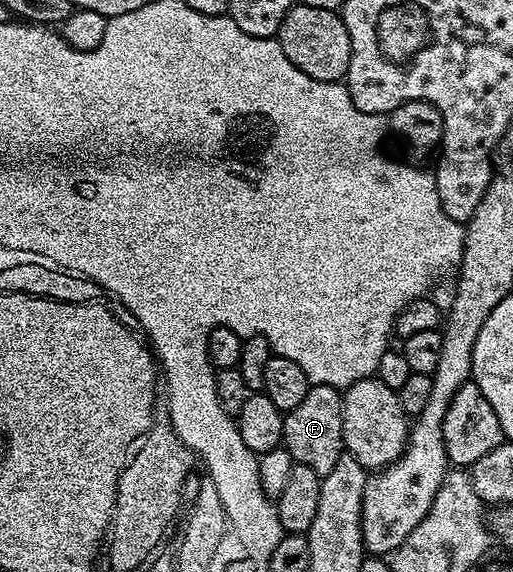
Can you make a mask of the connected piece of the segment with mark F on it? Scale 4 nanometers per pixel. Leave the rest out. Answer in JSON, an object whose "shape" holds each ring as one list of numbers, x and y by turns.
{"shape":[[312,385,311,391,297,404,297,408,286,411,283,416,282,449,291,454,291,459,300,466,313,468,321,476,332,472,337,466,337,460,345,453,343,445,343,395,334,386]]}

